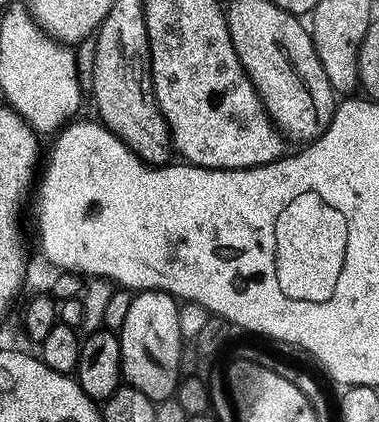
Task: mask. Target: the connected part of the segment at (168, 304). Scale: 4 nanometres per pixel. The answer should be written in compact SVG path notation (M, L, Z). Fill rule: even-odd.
M138 291L119 330L121 374L124 383L147 394L147 398L154 402L172 397L182 379L179 358L183 349L183 339L179 330L179 314L178 301L168 292Z

